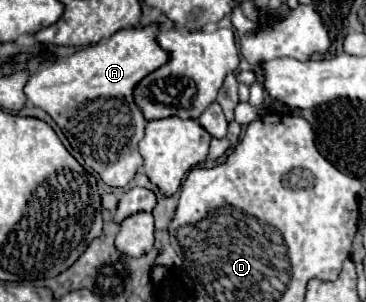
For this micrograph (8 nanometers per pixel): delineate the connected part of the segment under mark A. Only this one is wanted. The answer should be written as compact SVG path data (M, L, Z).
M156 24L146 26L146 28L120 30L108 42L102 40L94 46L78 50L70 58L62 58L54 64L44 66L40 72L36 72L28 80L24 88L28 100L40 106L42 110L46 110L52 116L52 120L60 126L60 130L64 132L70 146L82 154L84 166L96 172L104 180L104 184L114 186L114 188L124 188L134 178L138 168L142 166L138 142L144 138L146 120L144 116L140 116L140 110L132 104L132 88L148 72L154 72L168 60L168 54L156 44L156 32L158 32Z

